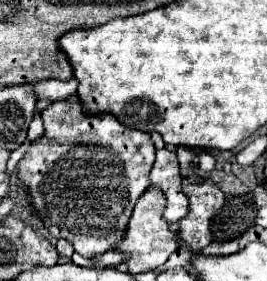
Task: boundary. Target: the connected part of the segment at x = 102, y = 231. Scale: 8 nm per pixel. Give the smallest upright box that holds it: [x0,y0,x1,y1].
[19,96,155,258]

